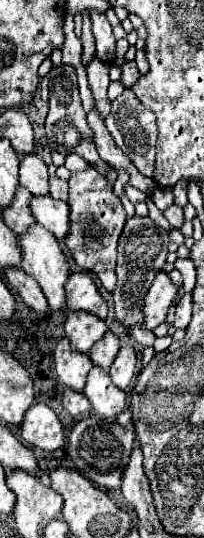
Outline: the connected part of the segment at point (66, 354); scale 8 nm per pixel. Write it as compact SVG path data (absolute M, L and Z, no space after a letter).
M62 338L56 344L56 350L54 350L54 370L56 370L58 378L60 378L60 382L70 386L72 390L82 392L86 376L88 376L92 366L94 364L88 358L88 354L72 350L68 338Z

